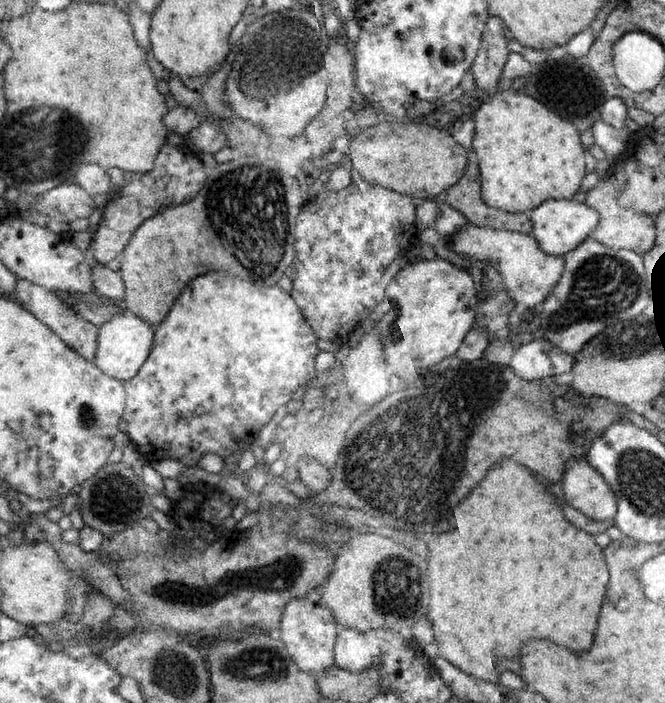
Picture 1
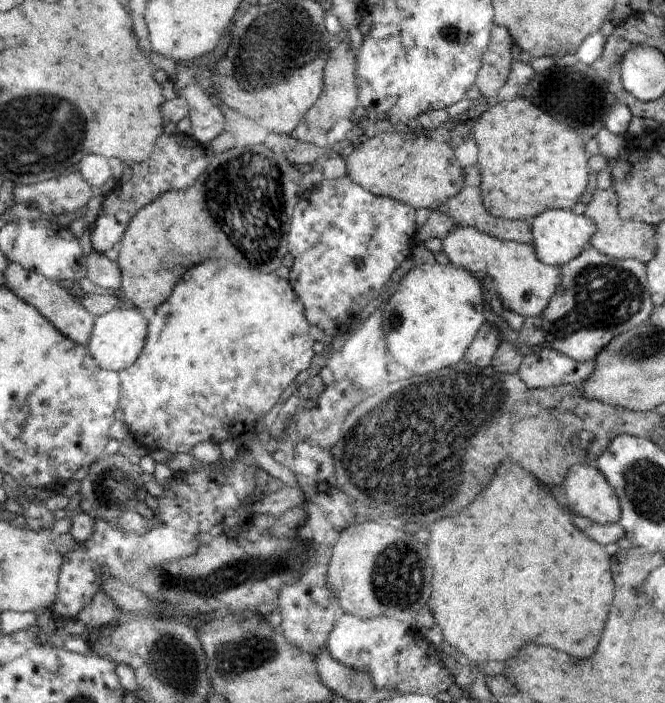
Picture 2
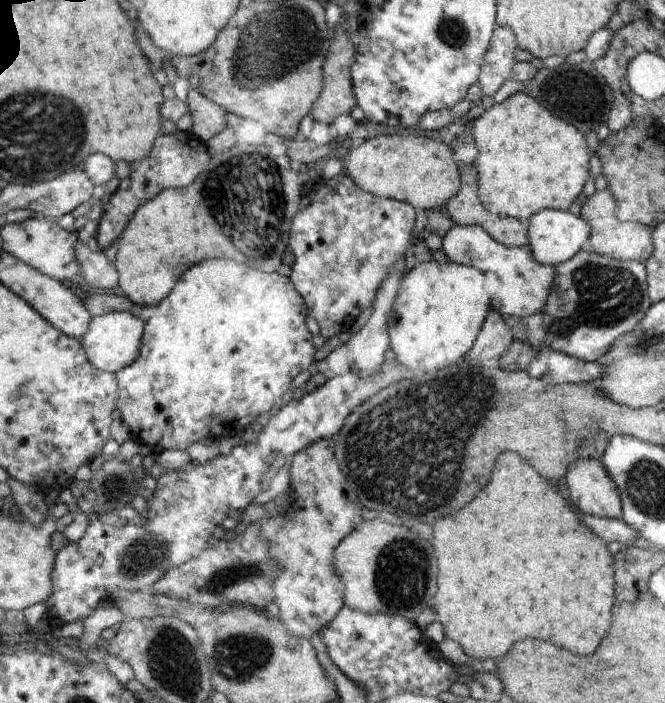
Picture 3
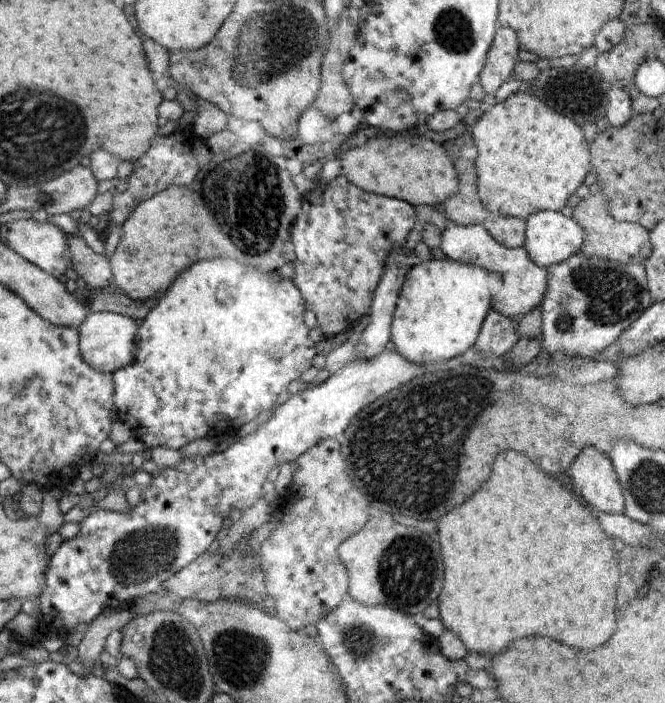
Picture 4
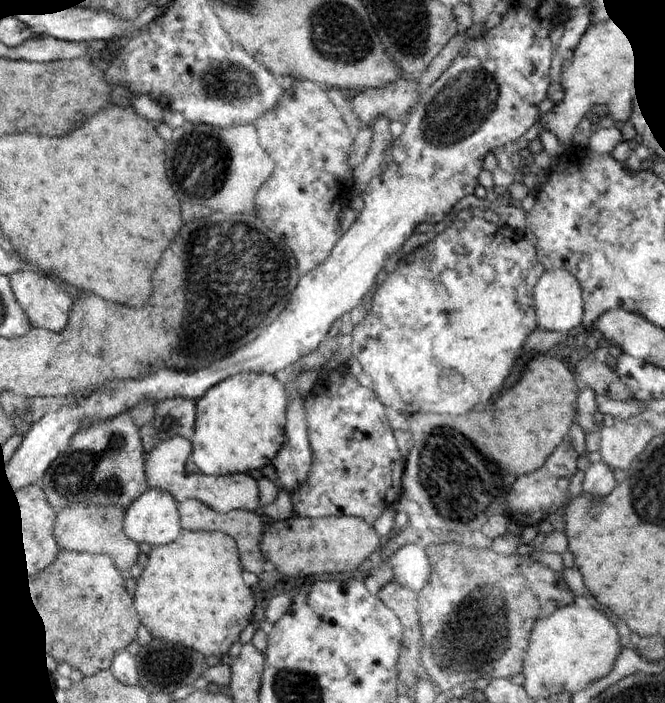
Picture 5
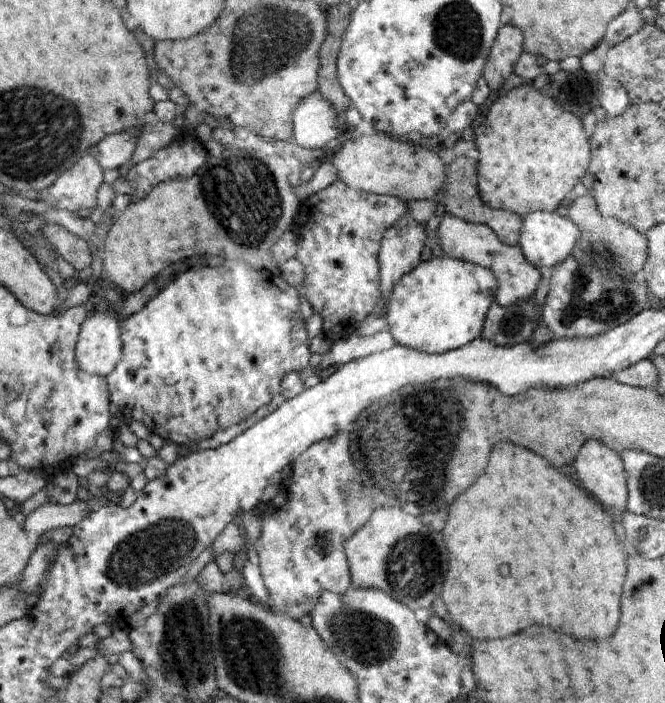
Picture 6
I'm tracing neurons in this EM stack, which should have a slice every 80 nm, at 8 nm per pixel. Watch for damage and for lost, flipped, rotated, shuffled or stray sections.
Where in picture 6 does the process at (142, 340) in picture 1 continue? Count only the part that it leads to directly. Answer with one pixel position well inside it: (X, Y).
(100, 346)

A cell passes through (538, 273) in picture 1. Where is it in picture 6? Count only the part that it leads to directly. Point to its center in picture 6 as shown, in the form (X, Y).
(518, 279)

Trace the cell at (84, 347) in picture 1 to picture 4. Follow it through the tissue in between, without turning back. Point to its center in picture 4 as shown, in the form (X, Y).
(47, 297)

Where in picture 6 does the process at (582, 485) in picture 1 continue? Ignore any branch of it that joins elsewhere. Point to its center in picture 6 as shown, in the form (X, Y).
(600, 469)

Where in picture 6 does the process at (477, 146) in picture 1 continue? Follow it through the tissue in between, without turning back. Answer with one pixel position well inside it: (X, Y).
(533, 152)

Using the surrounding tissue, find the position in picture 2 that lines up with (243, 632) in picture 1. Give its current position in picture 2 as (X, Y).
(240, 622)

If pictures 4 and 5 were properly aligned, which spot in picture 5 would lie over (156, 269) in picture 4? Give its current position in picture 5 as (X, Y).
(524, 385)

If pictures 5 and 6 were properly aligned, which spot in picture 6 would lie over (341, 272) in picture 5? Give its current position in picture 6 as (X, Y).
(304, 426)

